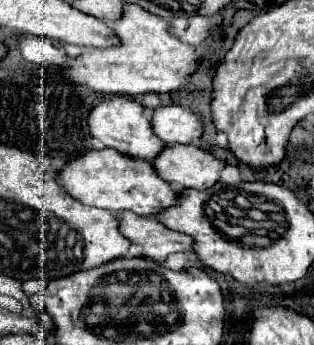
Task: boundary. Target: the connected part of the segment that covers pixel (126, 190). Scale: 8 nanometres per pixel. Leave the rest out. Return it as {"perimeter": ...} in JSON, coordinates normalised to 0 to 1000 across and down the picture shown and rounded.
{"perimeter":[[[360,426],[277,438],[271,449],[213,467],[213,478],[182,507],[182,525],[207,548],[207,559],[290,600],[347,612],[411,606],[436,623],[494,623],[513,600],[564,588],[564,559],[545,554],[538,530],[494,507],[494,490],[487,478],[475,478],[475,467],[404,455],[347,429]]]}

